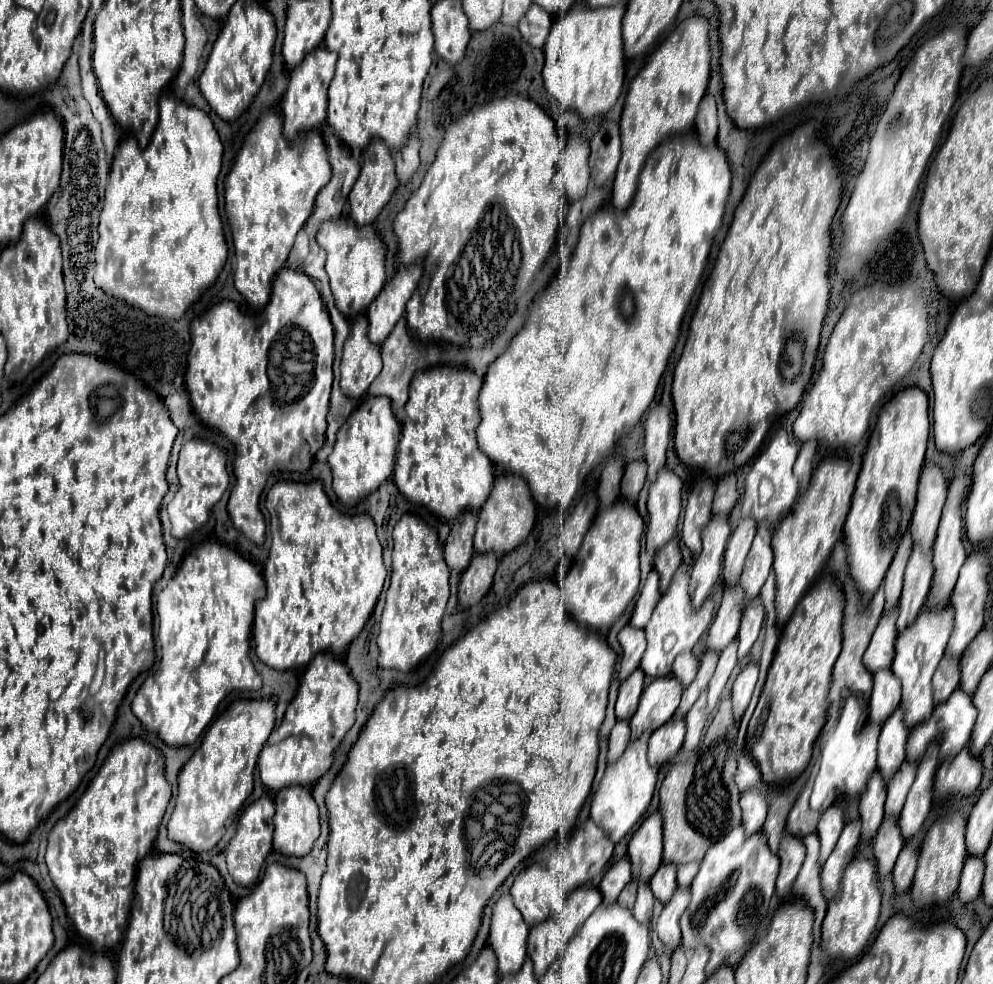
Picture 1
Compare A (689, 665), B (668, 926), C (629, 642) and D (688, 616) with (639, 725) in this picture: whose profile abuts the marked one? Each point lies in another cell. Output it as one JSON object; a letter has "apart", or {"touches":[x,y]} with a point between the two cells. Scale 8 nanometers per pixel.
{"A":{"touches":[677,680]},"B":"apart","C":"apart","D":{"touches":[662,677]}}

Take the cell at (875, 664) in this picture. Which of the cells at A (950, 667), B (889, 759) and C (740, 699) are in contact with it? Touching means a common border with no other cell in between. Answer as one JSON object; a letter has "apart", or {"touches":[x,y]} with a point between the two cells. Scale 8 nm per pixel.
{"A":"apart","B":"apart","C":"apart"}

